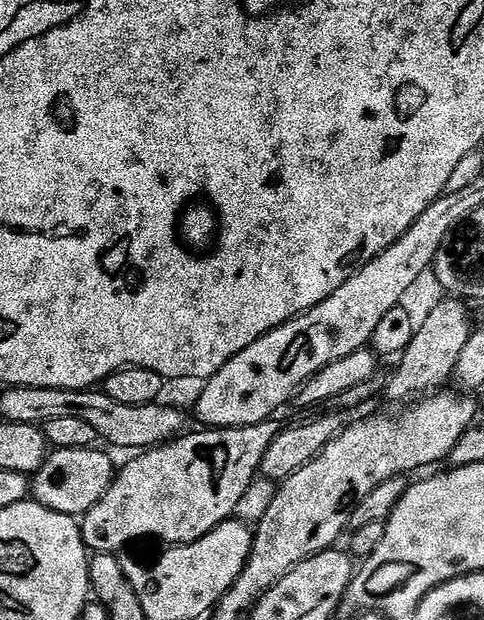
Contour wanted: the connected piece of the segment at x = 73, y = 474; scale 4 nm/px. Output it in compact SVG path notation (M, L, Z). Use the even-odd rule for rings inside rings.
M75 446L65 450L56 448L44 459L31 479L30 490L35 501L49 506L54 512L83 516L98 504L98 500L102 500L102 496L106 496L106 492L112 486L113 477L112 458L108 454L103 454L100 448L90 446Z

